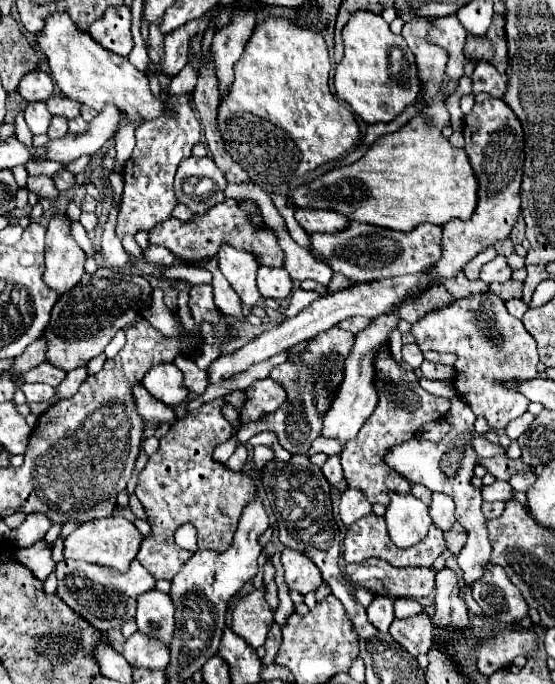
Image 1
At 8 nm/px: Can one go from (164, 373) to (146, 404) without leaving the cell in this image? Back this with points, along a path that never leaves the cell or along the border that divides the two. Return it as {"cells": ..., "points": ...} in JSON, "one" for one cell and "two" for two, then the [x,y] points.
{"cells":"two","points":[[142,384],[149,391],[149,394],[151,394],[151,396],[154,396],[159,402],[163,402],[163,404],[173,407]]}

